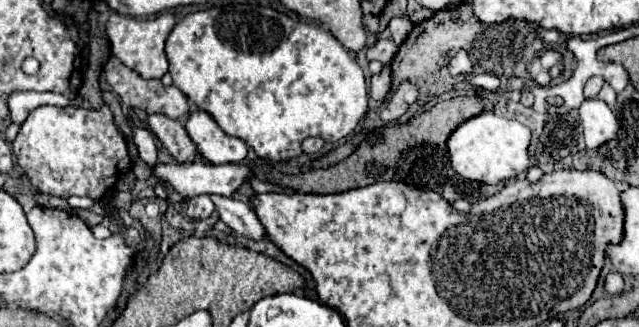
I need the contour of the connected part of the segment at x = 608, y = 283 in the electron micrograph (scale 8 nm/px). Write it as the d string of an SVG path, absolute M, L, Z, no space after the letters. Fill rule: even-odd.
M609 272L605 276L605 292L609 292L611 296L623 292L623 276L619 272Z

